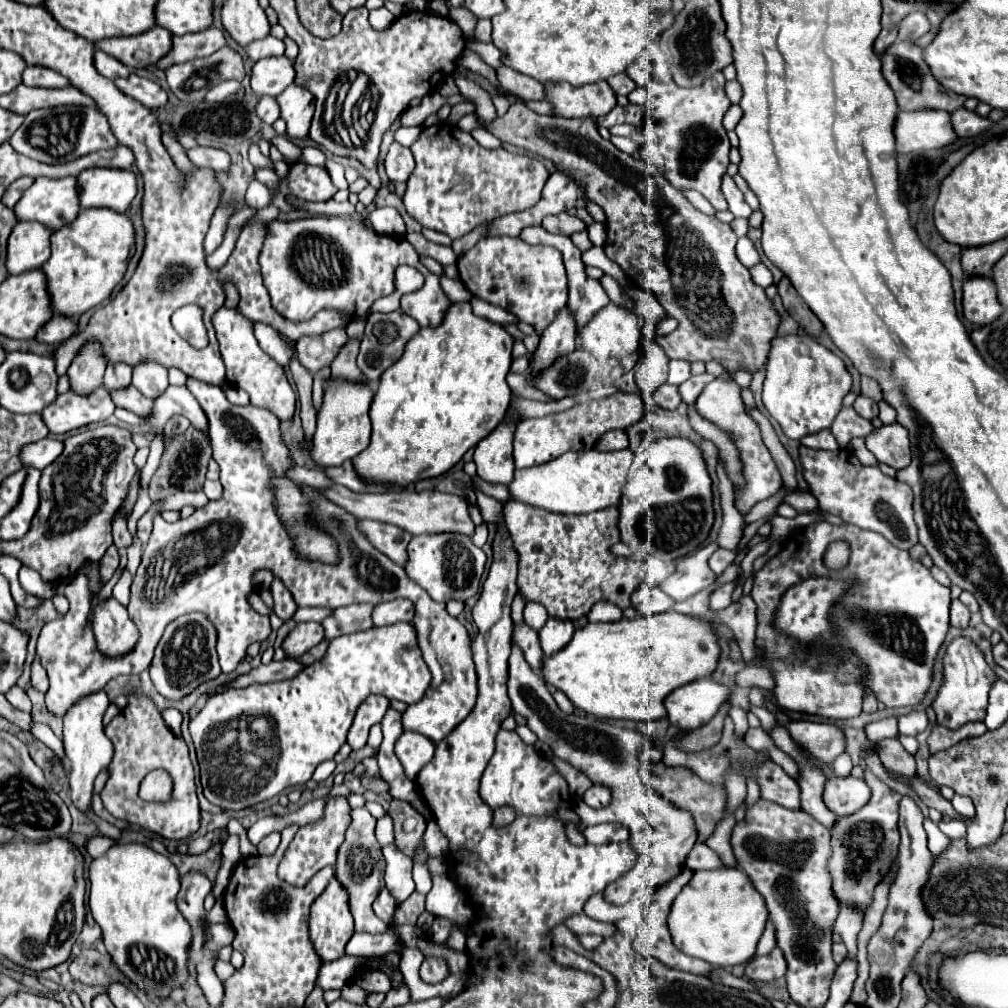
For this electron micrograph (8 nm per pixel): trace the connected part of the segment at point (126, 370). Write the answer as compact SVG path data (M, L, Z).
M109 364L105 370L103 388L107 392L115 392L121 388L127 388L131 384L131 366L127 364Z

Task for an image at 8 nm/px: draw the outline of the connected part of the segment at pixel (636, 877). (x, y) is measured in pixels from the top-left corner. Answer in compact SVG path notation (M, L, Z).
M517 644L511 646L507 692L513 710L527 718L527 726L539 736L541 742L547 742L547 746L553 750L555 756L579 768L593 782L607 784L613 790L613 802L607 808L595 810L583 801L578 801L573 808L585 824L593 826L603 822L619 822L629 830L631 848L635 852L635 864L631 866L631 870L627 870L625 876L611 882L603 890L605 900L615 906L623 906L635 898L641 886L643 890L649 890L675 878L685 868L687 854L697 842L695 822L691 814L687 814L685 810L675 810L675 806L659 798L659 794L655 794L649 786L641 784L639 752L645 742L645 736L635 730L611 726L593 716L589 718L561 712L551 692L547 690L543 678L531 670Z

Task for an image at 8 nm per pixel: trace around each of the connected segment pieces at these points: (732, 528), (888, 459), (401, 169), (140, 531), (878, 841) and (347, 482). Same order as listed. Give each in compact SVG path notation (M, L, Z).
M721 460L717 466L717 474L719 474L719 492L721 492L721 506L723 506L723 526L721 526L717 542L721 548L737 550L745 524L743 524L741 512L735 508L735 492L733 492L733 486L731 486L725 470L723 470Z
M901 424L875 428L865 440L869 452L877 458L877 462L887 464L895 470L903 470L911 464L909 432Z
M393 142L389 148L389 154L385 158L385 170L391 182L407 182L411 170L415 168L413 154L409 148L401 146L399 142Z
M155 502L155 504L149 508L149 512L137 520L137 538L139 538L143 544L145 544L145 542L149 540L149 536L151 536L151 522L153 522L153 516L159 514L157 504L159 504L159 502Z
M865 768L865 780L873 790L871 800L859 812L839 818L837 826L831 830L831 876L833 876L833 890L841 904L851 904L867 910L873 902L873 890L887 874L891 862L897 858L899 846L899 830L897 830L897 814L901 794L885 786Z
M347 460L343 466L337 466L337 468L325 468L323 470L327 474L327 478L331 478L335 484L341 484L341 486L347 486L349 490L355 490L355 492L383 492L383 490L391 490L387 486L367 486L367 482L363 482L359 476L355 476L355 470L353 470L353 464Z

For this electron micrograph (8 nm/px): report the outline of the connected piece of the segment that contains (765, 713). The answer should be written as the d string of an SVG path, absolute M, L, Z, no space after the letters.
M750 705L750 711L761 720L761 728L763 728L767 734L771 734L771 730L773 730L773 726L775 726L775 722L777 722L775 716L773 716L769 710L753 705Z

